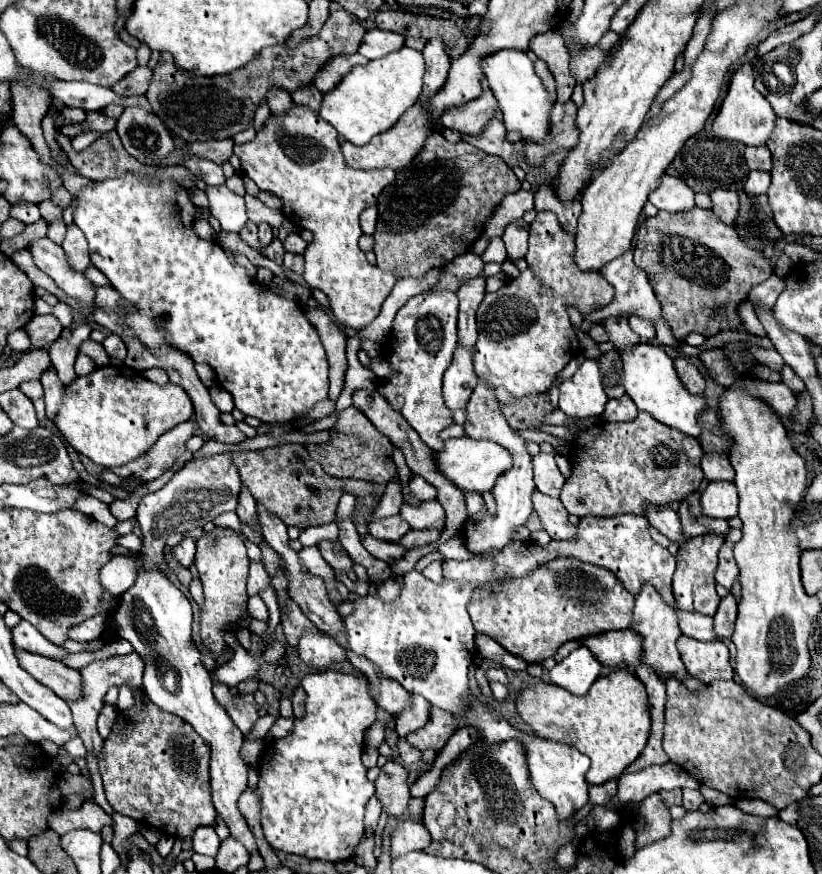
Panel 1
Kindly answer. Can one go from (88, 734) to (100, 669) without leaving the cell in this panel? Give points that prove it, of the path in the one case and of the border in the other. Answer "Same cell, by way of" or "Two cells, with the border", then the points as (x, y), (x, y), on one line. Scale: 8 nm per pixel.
Same cell, by way of (87, 712)

